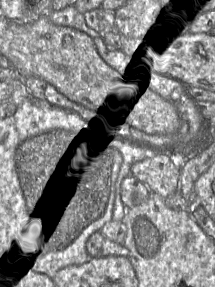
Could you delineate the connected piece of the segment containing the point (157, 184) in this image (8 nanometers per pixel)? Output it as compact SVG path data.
M152 154L134 163L130 175L142 182L151 193L167 198L178 191L182 161L167 154Z

